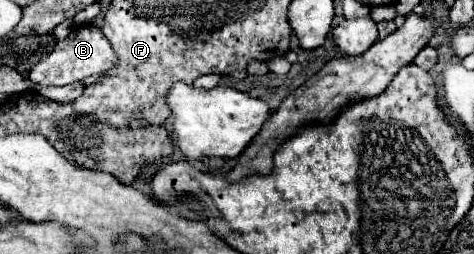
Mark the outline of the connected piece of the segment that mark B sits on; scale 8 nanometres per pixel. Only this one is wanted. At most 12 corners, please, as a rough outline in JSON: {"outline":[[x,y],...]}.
{"outline":[[82,24],[30,72],[66,86],[118,62],[98,26]]}

